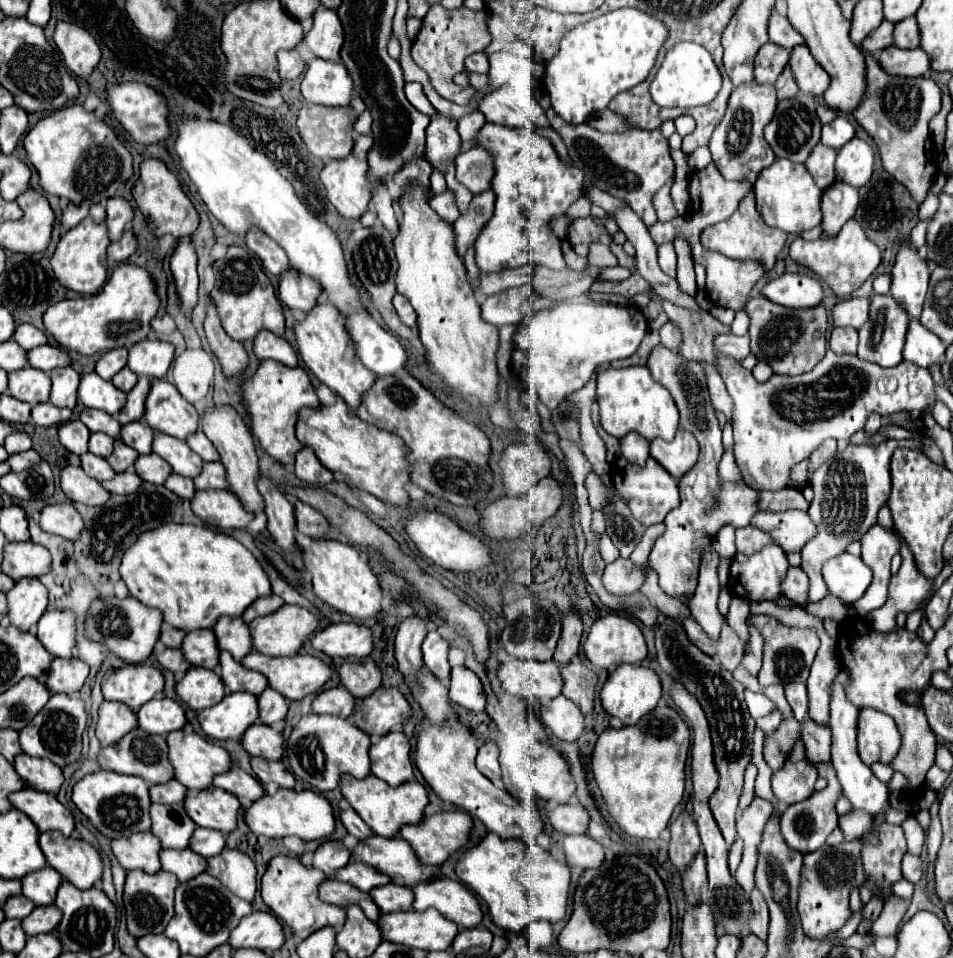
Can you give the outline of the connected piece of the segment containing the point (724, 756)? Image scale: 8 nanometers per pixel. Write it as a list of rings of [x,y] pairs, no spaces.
[[[667,618],[661,628],[657,630],[655,634],[655,646],[657,646],[657,660],[667,660],[667,672],[671,670],[677,670],[677,680],[689,690],[693,692],[693,696],[701,702],[703,710],[705,710],[705,716],[709,720],[709,726],[711,726],[711,740],[713,740],[713,756],[715,756],[715,768],[717,768],[717,774],[719,774],[719,786],[717,790],[713,792],[711,800],[709,800],[709,806],[711,806],[711,812],[723,832],[723,838],[727,844],[735,844],[737,840],[737,832],[735,832],[735,812],[737,812],[737,802],[739,802],[739,796],[741,796],[741,790],[743,790],[743,774],[751,762],[751,754],[753,754],[753,728],[755,728],[755,722],[743,702],[743,686],[731,676],[729,670],[717,666],[717,662],[713,662],[713,658],[705,656],[697,646],[693,646],[687,638],[685,638],[685,632],[681,630],[679,622],[675,622],[673,618]]]

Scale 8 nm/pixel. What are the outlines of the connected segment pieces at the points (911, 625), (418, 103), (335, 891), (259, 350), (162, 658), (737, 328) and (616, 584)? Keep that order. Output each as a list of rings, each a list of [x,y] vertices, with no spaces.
[[[925,607],[915,610],[914,612],[907,615],[907,621],[905,628],[908,631],[916,632],[921,624],[922,617],[925,612]]]
[[[407,82],[405,84],[405,94],[407,94],[407,100],[423,114],[427,116],[433,116],[435,108],[431,106],[431,102],[427,100],[427,96],[423,94],[423,86],[419,82]]]
[[[333,878],[321,882],[319,886],[319,898],[327,904],[335,904],[335,906],[341,906],[345,908],[347,904],[357,904],[361,906],[361,910],[365,912],[365,916],[373,922],[377,922],[377,918],[381,916],[379,908],[375,906],[375,902],[369,898],[367,892],[361,892],[349,884],[343,884],[343,882],[337,882]]]
[[[261,330],[255,336],[253,352],[259,360],[271,358],[271,360],[277,360],[285,366],[297,366],[297,354],[291,348],[291,344],[285,338],[279,338],[279,336],[275,336],[273,332],[267,332],[267,330]]]
[[[165,648],[163,652],[153,652],[153,656],[157,658],[157,662],[171,670],[171,672],[187,672],[189,670],[189,662],[183,660],[183,654],[179,650],[171,650],[171,648]]]
[[[739,310],[735,314],[731,330],[733,330],[733,334],[747,334],[747,330],[749,330],[749,316],[747,316],[745,310]]]
[[[617,558],[615,562],[607,564],[603,578],[601,578],[607,592],[615,594],[615,596],[637,592],[641,588],[643,580],[645,580],[643,570],[639,566],[635,566],[631,560],[623,560],[623,558]]]

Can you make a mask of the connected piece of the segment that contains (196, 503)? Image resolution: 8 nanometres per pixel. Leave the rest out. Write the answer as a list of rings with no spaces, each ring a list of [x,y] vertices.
[[[201,490],[191,498],[191,510],[207,526],[213,528],[245,528],[253,514],[243,510],[235,494],[229,490]]]

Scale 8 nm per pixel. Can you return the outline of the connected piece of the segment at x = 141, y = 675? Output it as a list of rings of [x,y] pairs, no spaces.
[[[137,664],[119,670],[109,668],[103,676],[101,690],[105,700],[117,700],[137,712],[145,702],[153,700],[163,690],[163,674],[159,668]]]

